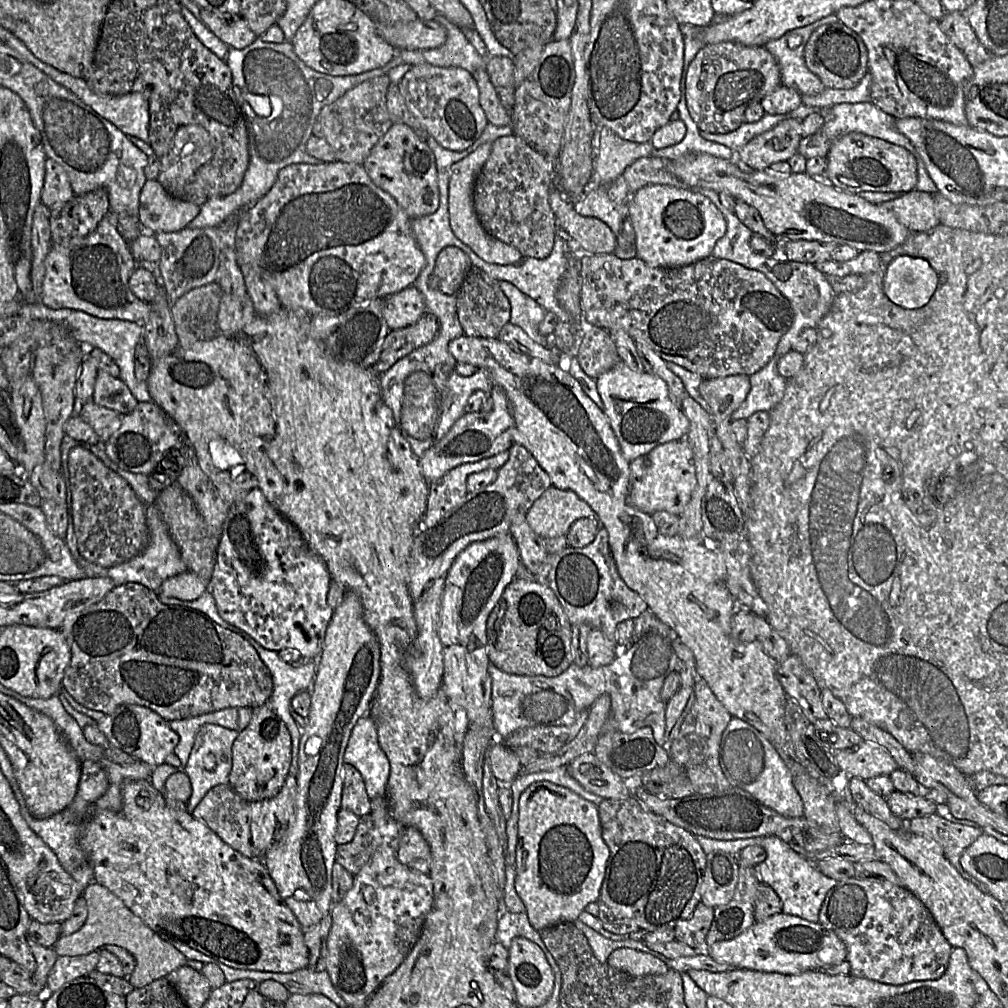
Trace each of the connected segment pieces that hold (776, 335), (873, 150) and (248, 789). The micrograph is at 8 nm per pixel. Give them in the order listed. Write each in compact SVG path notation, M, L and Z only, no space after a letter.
M614 253L580 255L581 308L583 317L592 325L610 329L622 329L634 341L643 342L655 351L665 362L675 363L704 379L744 374L751 376L762 369L773 357L782 336L789 330L794 320L792 307L774 284L761 272L746 268L726 259L707 257L682 267L651 267L643 260L618 258Z
M851 132L836 139L827 153L825 180L836 189L861 192L908 193L918 182L917 161L905 148L862 133Z
M265 703L252 709L248 726L239 732L232 747L228 784L247 802L270 799L282 788L291 766L292 742L283 720Z

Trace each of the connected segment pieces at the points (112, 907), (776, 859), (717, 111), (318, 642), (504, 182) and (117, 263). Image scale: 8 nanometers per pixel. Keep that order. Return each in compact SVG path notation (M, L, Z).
M92 882L82 892L87 904L85 924L68 936L60 936L53 946L58 956L78 956L101 950L105 945L113 944L129 951L135 959L133 972L127 976L134 988L142 988L170 972L185 966L187 958L170 942L161 938L139 917L133 914L116 895L106 887Z
M695 835L703 851L708 855L714 851L724 851L733 856L748 846L759 845L766 851L766 859L755 868L760 882L770 886L782 901L782 912L795 915L810 922L819 922L819 912L828 891L835 886L836 880L825 876L811 861L794 851L786 842L777 836L760 836L739 840L717 840Z
M732 41L706 44L697 52L686 73L687 109L700 130L714 134L727 134L745 122L744 114L749 105L760 102L781 85L778 63L765 46L745 46Z
M259 488L249 491L230 505L217 550L208 590L215 599L220 616L249 634L264 648L280 651L296 649L302 660L317 658L334 610L327 603L331 582L324 561L311 551L300 531L283 517Z
M502 136L493 142L490 155L474 182L474 208L482 226L492 236L517 248L523 257L546 258L554 245L556 218L549 200L553 165L555 159L545 158L520 137Z
M108 213L93 232L71 240L68 244L52 245L45 260L40 302L50 309L75 309L103 319L121 319L144 325L151 305L137 298L129 287L129 278L138 266L130 246L117 229L117 218Z

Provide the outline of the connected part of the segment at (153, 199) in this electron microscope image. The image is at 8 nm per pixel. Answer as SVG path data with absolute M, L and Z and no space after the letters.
M148 179L141 191L139 218L144 230L153 235L161 232L178 232L188 227L200 211L200 206L171 196L158 180Z

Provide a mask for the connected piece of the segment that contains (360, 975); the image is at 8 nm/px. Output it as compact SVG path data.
M385 795L376 797L371 800L371 815L374 821L374 825L377 832L380 835L380 843L376 847L374 853L372 854L369 861L362 867L362 869L353 875L353 886L346 893L343 899L339 902L333 904L331 908L331 928L328 935L328 956L327 956L327 972L331 978L332 984L335 987L338 994L345 1000L349 1005L365 1005L368 999L373 995L373 993L378 989L381 983L392 974L405 960L409 952L412 950L413 946L419 939L423 924L426 916L431 911L433 906L433 883L429 877L429 874L424 874L421 871L409 868L397 859L397 850L399 847L400 839L403 833L404 827L402 827L391 815L387 799Z

